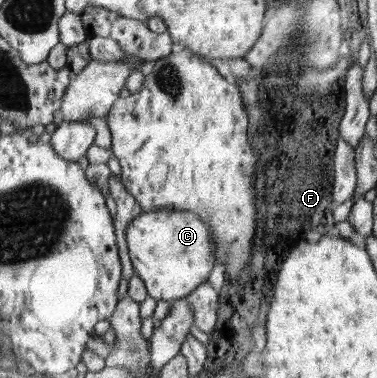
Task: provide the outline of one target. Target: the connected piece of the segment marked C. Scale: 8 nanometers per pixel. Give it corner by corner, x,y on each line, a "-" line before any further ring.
169,209
143,211
127,225
126,243
133,271
145,283
148,296
173,302
186,298
208,279
217,263
210,230
194,212

